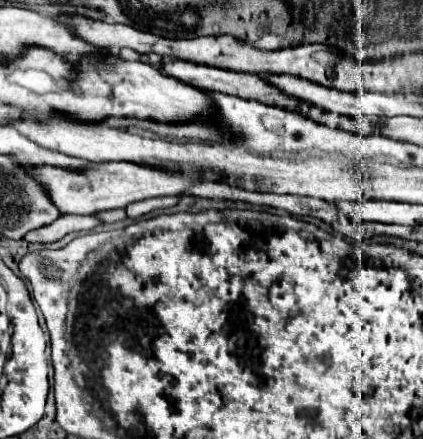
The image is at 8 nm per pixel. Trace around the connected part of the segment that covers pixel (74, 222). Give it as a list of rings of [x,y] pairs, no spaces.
[[[63,214],[57,220],[53,220],[51,224],[41,226],[41,228],[35,228],[29,234],[25,234],[25,240],[27,242],[43,242],[43,244],[49,244],[49,242],[55,242],[55,240],[63,238],[69,232],[75,232],[75,230],[91,230],[97,224],[99,224],[99,220],[95,216],[71,216],[71,214]]]

